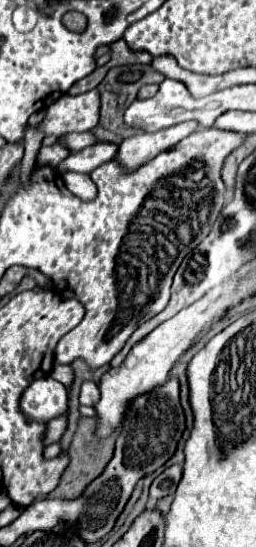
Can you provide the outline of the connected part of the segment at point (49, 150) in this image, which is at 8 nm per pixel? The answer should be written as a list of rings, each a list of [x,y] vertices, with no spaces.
[[[59,143],[51,146],[42,146],[37,154],[37,163],[49,164],[56,167],[63,159],[69,156],[71,151]]]

